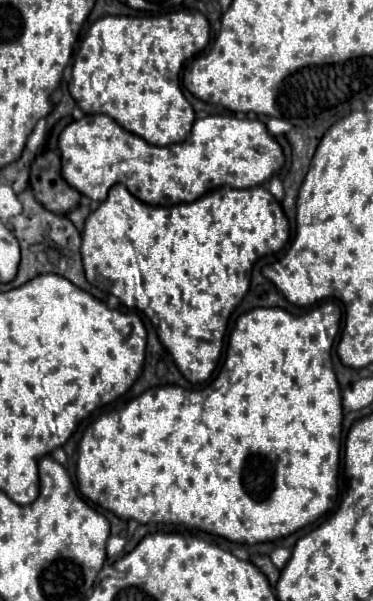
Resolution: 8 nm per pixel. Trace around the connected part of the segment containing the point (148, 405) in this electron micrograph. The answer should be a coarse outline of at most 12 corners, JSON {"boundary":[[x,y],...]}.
{"boundary":[[254,308],[208,390],[94,420],[78,488],[238,544],[340,504],[342,312]]}

